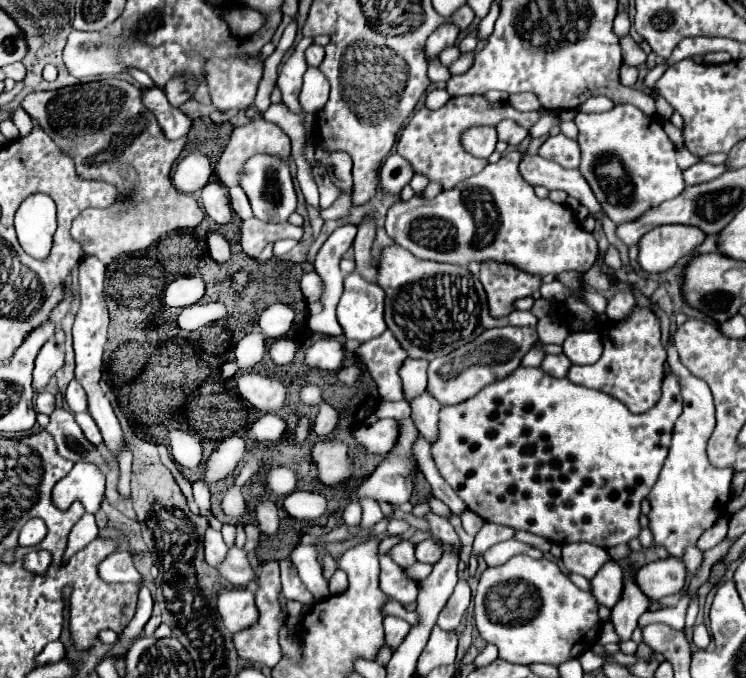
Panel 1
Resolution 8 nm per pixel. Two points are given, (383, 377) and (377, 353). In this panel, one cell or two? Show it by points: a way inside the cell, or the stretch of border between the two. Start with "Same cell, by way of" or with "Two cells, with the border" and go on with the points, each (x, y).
Same cell, by way of (389, 364)

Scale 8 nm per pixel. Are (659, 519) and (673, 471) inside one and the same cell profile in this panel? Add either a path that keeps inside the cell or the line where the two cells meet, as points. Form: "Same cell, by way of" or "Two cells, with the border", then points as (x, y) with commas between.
Same cell, by way of (681, 502)

